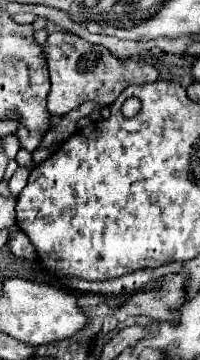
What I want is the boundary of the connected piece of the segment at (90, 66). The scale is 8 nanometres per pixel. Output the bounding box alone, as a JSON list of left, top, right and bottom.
[44,31,158,115]

